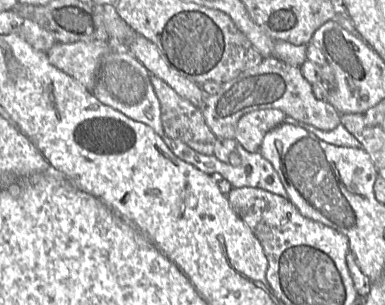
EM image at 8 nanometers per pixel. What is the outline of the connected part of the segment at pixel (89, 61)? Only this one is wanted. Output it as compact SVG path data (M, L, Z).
M109 41L56 42L47 57L53 66L92 92L100 62L111 49Z

